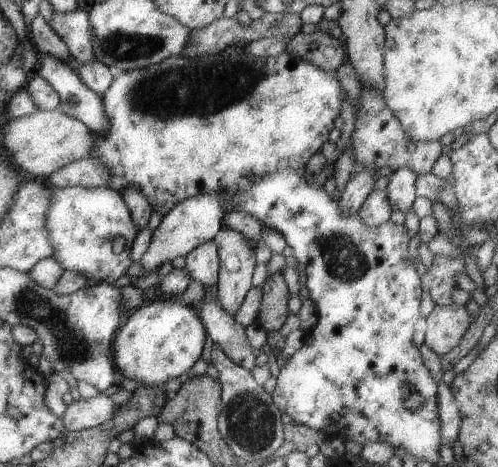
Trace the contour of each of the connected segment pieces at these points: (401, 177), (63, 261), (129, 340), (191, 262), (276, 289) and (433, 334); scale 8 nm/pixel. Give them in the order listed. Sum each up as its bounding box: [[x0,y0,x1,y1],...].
[[386,167,418,214],[45,187,138,285],[113,298,207,387],[185,240,219,288],[260,272,290,332],[424,303,473,355]]

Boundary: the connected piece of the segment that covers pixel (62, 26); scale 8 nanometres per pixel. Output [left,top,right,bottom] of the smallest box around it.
[48,10,94,63]

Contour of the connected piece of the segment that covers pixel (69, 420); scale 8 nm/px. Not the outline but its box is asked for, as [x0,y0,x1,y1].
[61,393,118,431]

